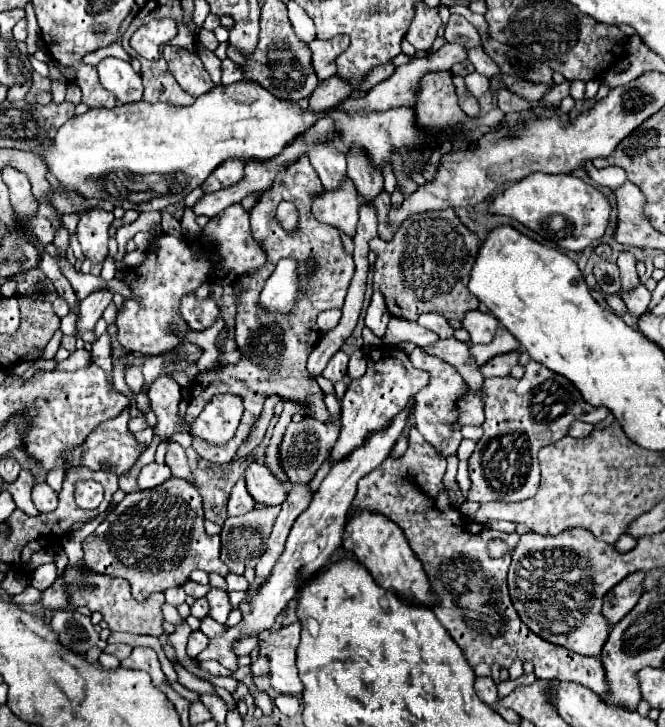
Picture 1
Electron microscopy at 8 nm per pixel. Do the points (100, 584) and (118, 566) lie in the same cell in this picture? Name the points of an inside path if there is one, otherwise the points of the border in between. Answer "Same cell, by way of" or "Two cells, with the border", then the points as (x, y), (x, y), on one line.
Two cells, with the border (84, 539), (81, 546), (84, 550), (84, 563), (88, 569), (125, 579), (131, 585), (134, 599), (141, 602), (148, 599), (150, 595), (164, 592)

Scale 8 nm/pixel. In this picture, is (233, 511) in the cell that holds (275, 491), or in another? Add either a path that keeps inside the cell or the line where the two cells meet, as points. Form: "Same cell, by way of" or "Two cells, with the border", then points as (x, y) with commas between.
Two cells, with the border (243, 478), (245, 479), (246, 487), (248, 488), (248, 493), (254, 498), (254, 501), (257, 501), (258, 506)

